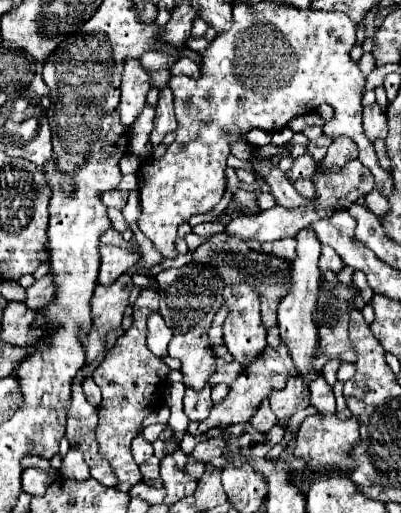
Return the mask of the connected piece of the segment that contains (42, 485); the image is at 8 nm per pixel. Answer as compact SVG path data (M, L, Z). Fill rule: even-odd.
M27 468L23 472L23 492L29 492L33 496L41 496L41 494L45 494L47 486L51 486L53 480L55 480L53 470L43 472L37 468Z

